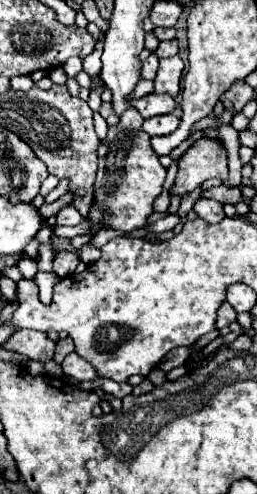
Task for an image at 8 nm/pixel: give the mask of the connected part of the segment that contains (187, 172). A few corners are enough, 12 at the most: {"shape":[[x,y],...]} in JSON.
{"shape":[[201,138],[179,158],[173,192],[227,180],[225,146]]}

